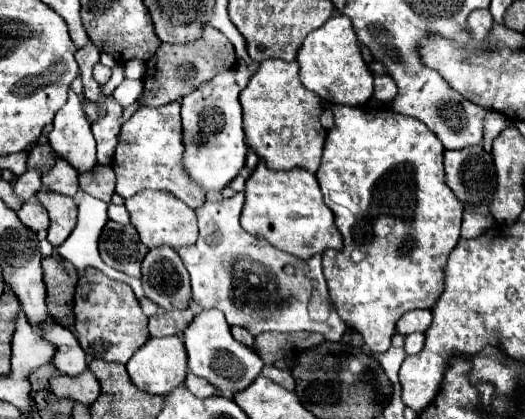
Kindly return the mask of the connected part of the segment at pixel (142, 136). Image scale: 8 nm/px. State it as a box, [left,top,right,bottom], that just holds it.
[113,102,205,208]

